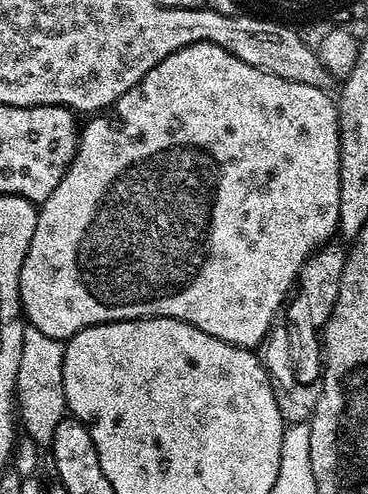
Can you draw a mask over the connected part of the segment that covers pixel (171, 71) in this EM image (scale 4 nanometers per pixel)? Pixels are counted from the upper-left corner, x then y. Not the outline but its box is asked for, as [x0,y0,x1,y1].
[18,41,340,350]

